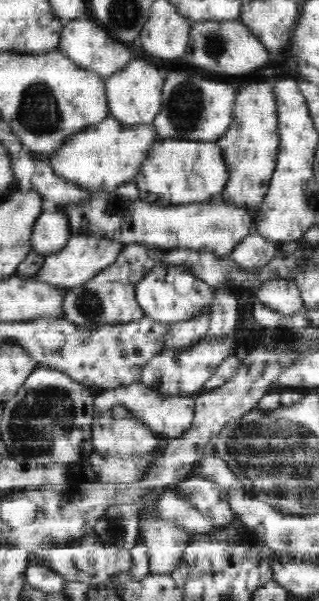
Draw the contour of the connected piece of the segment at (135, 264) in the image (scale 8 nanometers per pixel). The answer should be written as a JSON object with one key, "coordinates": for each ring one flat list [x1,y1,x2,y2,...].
{"coordinates":[[141,243,128,244,118,254,116,261,112,265,104,268,102,272,85,281,82,285,66,289,66,296,63,299,63,319,82,327,94,327,97,324,126,324,142,319,145,316,135,296,135,285,144,277,147,271,150,271,154,265,159,263,159,255,162,253,163,250,157,247,147,247,147,245,142,245]]}

